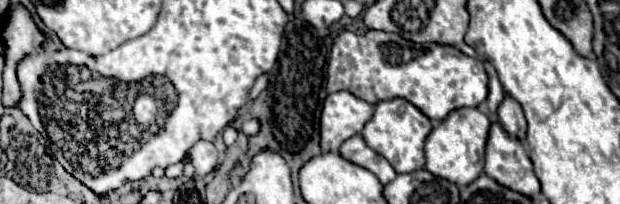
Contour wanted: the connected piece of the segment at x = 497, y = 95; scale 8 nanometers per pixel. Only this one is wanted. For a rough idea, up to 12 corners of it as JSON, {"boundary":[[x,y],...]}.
{"boundary":[[486,63],[490,77],[490,93],[486,99],[486,111],[494,115],[504,101],[502,89],[494,69]]}

